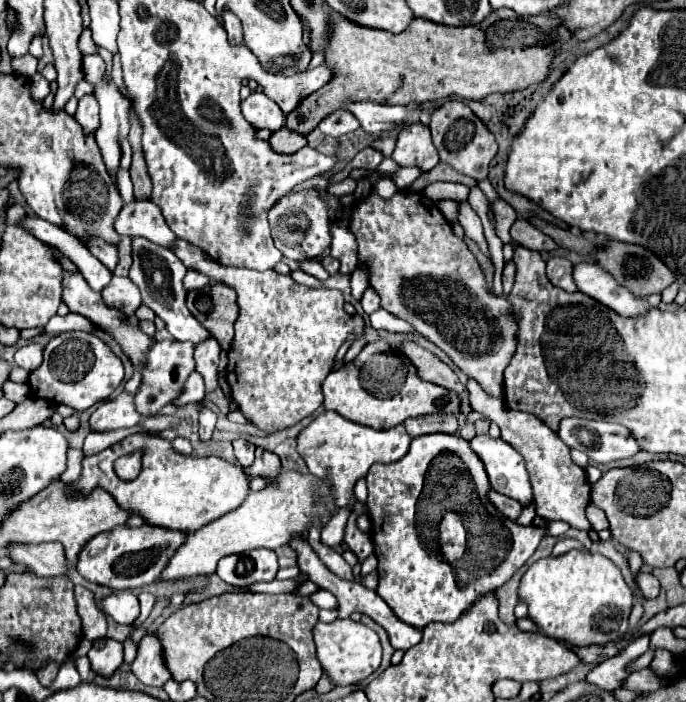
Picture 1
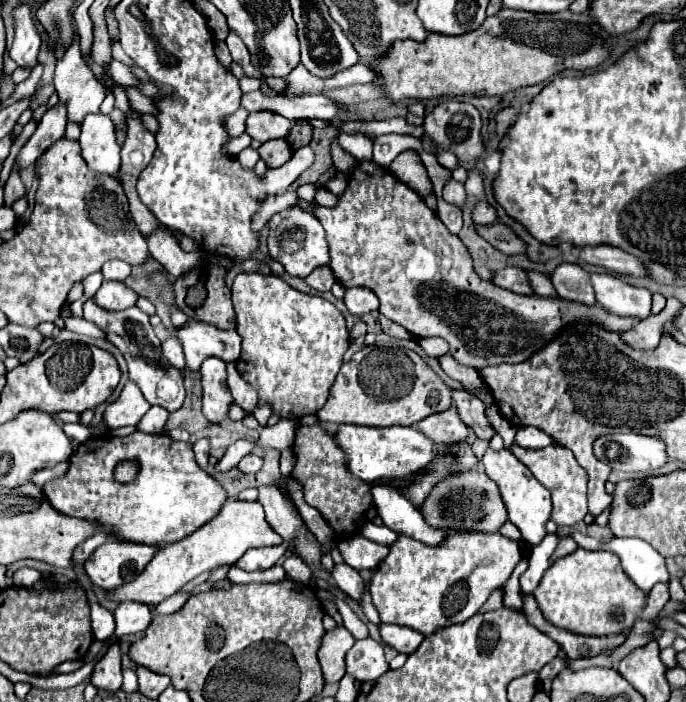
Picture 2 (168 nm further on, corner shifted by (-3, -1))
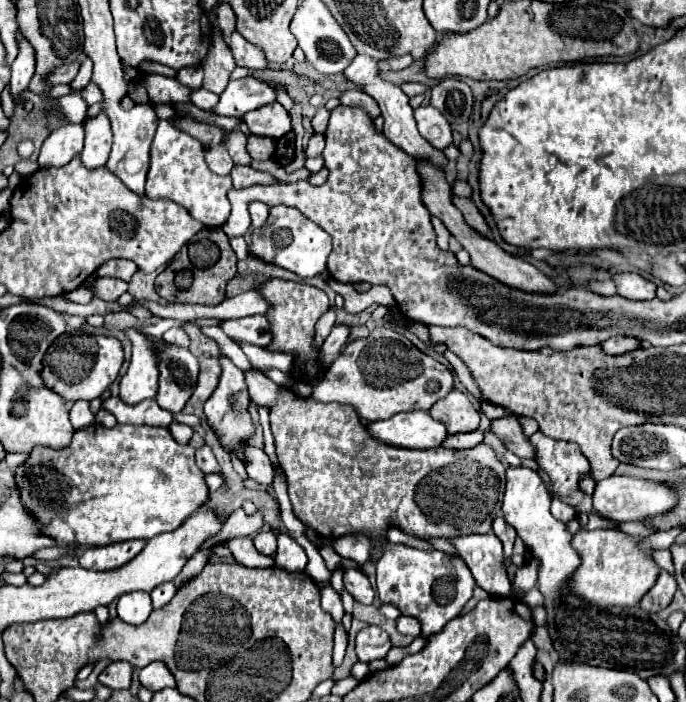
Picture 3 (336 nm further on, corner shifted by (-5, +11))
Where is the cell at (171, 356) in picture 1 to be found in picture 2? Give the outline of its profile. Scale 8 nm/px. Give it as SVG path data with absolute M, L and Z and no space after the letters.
M167 338L161 342L161 350L165 354L165 358L169 360L169 364L173 364L175 368L183 368L185 366L185 354L183 348L179 344L179 340L175 338Z

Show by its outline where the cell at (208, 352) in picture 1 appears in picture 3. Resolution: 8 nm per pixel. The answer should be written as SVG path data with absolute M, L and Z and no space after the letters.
M219 356L219 366L221 366L221 378L219 378L215 392L209 396L209 400L205 404L205 418L207 418L207 424L213 428L213 432L219 436L225 450L237 452L237 456L243 460L239 444L245 442L247 436L253 434L253 422L249 416L251 400L247 396L247 384L243 380L243 370L239 370L227 356Z

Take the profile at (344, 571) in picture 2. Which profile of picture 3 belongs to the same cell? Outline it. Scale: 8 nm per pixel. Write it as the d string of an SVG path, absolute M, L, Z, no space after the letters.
M347 568L343 576L343 584L355 600L359 600L361 604L373 604L375 590L369 582L369 576L361 568Z

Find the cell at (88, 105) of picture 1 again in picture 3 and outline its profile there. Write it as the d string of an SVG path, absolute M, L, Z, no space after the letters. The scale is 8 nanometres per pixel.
M101 112L95 118L87 118L85 124L85 148L81 152L81 160L87 168L99 168L107 164L111 152L111 126L109 118Z

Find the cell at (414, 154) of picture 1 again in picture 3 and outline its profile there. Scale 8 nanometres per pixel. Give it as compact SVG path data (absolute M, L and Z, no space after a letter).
M432 216L431 222L437 235L436 241L439 248L447 251L449 249L449 239L451 237L450 232L447 230L447 228L439 218Z

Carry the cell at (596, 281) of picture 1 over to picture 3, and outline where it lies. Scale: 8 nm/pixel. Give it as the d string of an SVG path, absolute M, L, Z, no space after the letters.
M621 272L613 276L617 294L627 300L651 300L655 298L655 284L635 272Z

